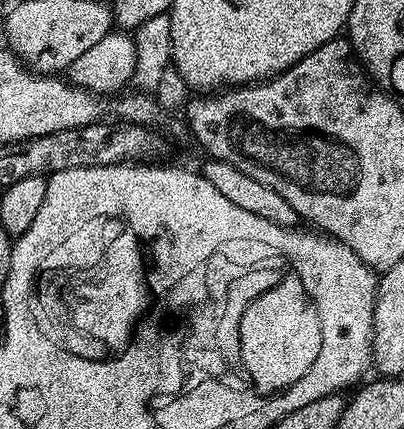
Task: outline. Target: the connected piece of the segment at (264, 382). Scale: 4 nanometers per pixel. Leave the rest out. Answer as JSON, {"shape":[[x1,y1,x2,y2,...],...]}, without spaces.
{"shape":[[294,275,284,276,272,289,249,303,237,323,242,372,251,376,250,384,261,394,274,395,297,383,297,379,313,367,313,359,317,359,317,351,321,351,319,312,301,279]]}

